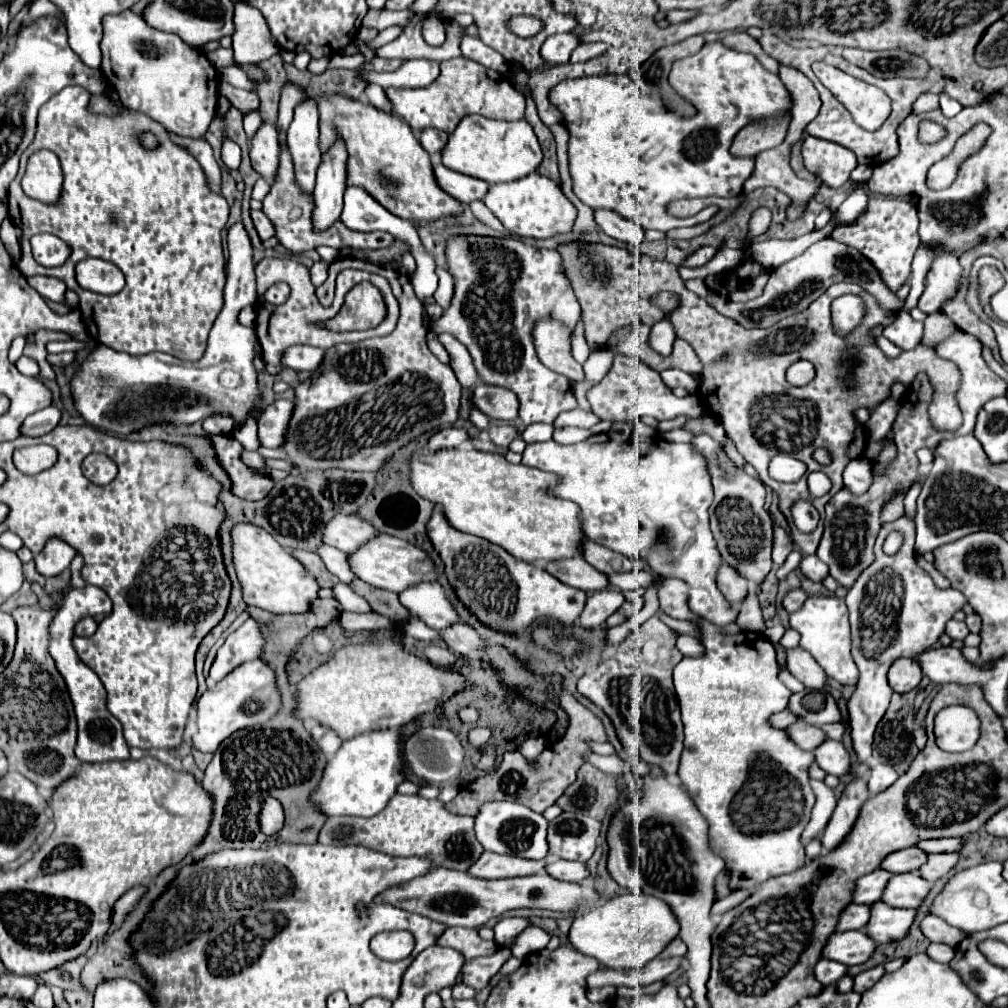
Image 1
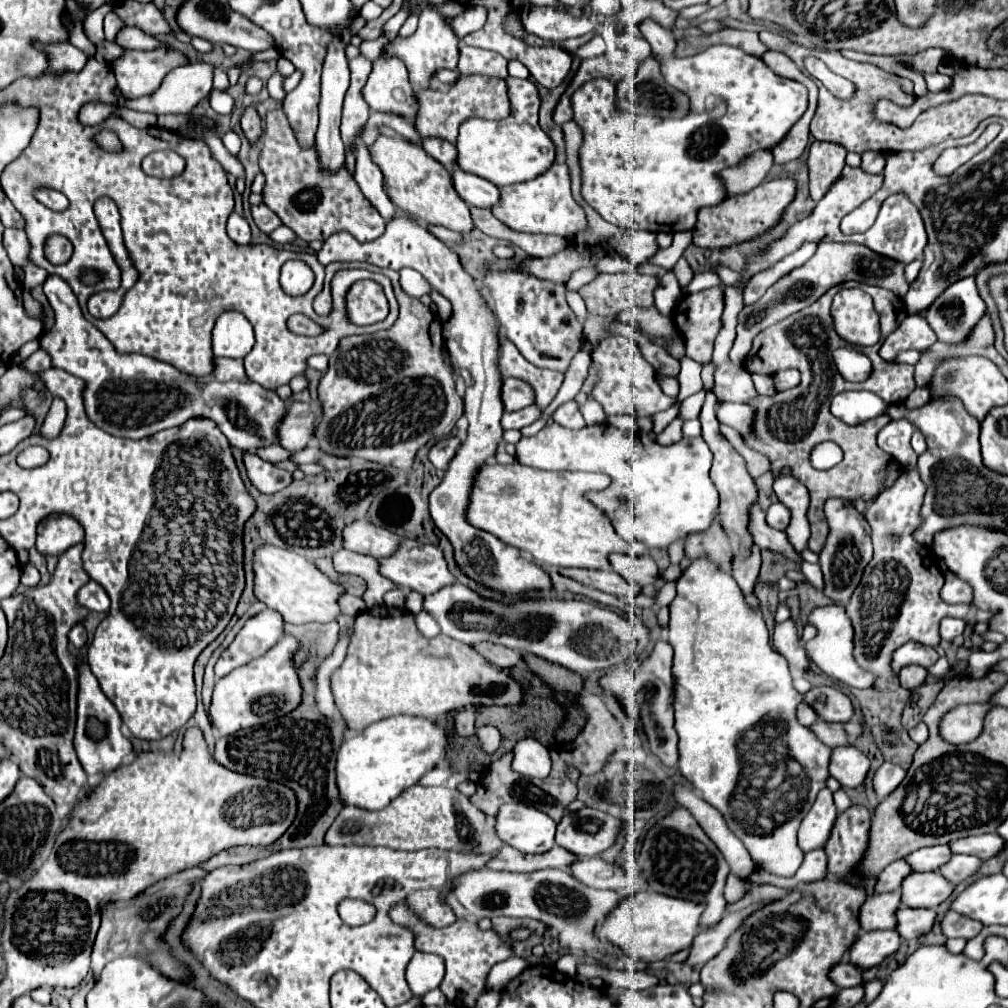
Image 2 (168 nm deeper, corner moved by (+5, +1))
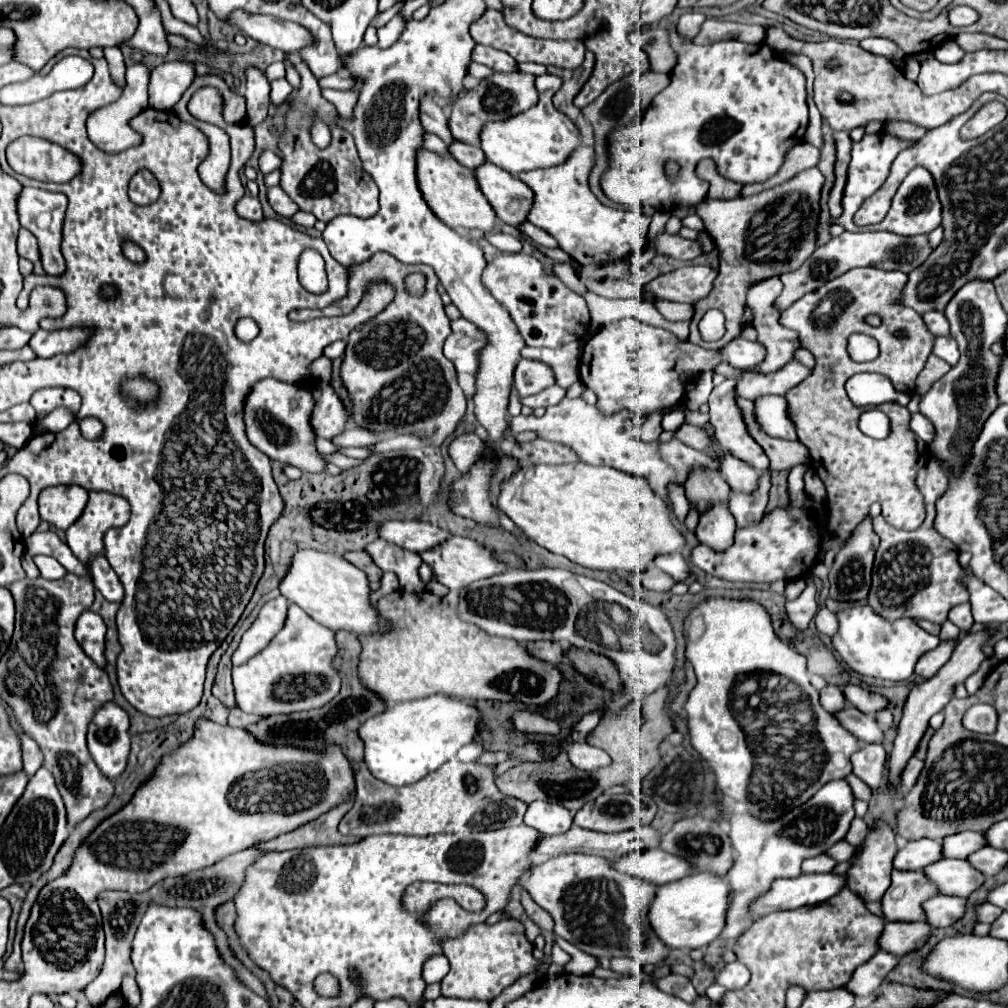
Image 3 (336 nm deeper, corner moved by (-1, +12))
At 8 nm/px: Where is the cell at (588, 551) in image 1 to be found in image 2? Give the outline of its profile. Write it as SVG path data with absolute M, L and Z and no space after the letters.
M613 553L609 555L609 563L615 573L621 573L629 583L637 583L637 585L653 583L659 573L655 561L649 555L629 557L621 553Z

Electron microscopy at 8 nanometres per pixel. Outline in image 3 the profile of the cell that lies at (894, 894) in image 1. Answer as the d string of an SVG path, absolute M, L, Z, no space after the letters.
M943 858L937 864L927 866L925 874L937 884L941 894L963 898L967 898L985 882L985 876L975 870L967 860L955 858Z

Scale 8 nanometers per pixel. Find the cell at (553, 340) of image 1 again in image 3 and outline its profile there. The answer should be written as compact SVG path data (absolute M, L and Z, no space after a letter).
M523 252L501 254L493 262L489 262L483 270L481 282L511 314L511 320L517 324L527 346L559 348L579 338L577 326L589 324L589 310L585 300L571 288L567 288L557 276L547 274L537 258Z

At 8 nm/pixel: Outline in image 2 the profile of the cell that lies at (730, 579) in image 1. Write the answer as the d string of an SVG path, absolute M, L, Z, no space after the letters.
M717 521L707 531L689 535L685 539L685 555L689 557L689 561L705 557L717 565L729 565L731 559L735 557L729 545L729 537Z

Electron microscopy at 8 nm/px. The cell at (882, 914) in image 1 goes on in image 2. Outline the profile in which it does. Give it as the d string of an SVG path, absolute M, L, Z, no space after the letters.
M901 907L895 911L897 927L895 931L901 933L901 939L915 939L919 935L925 935L931 925L935 923L935 911L933 909L909 909Z

